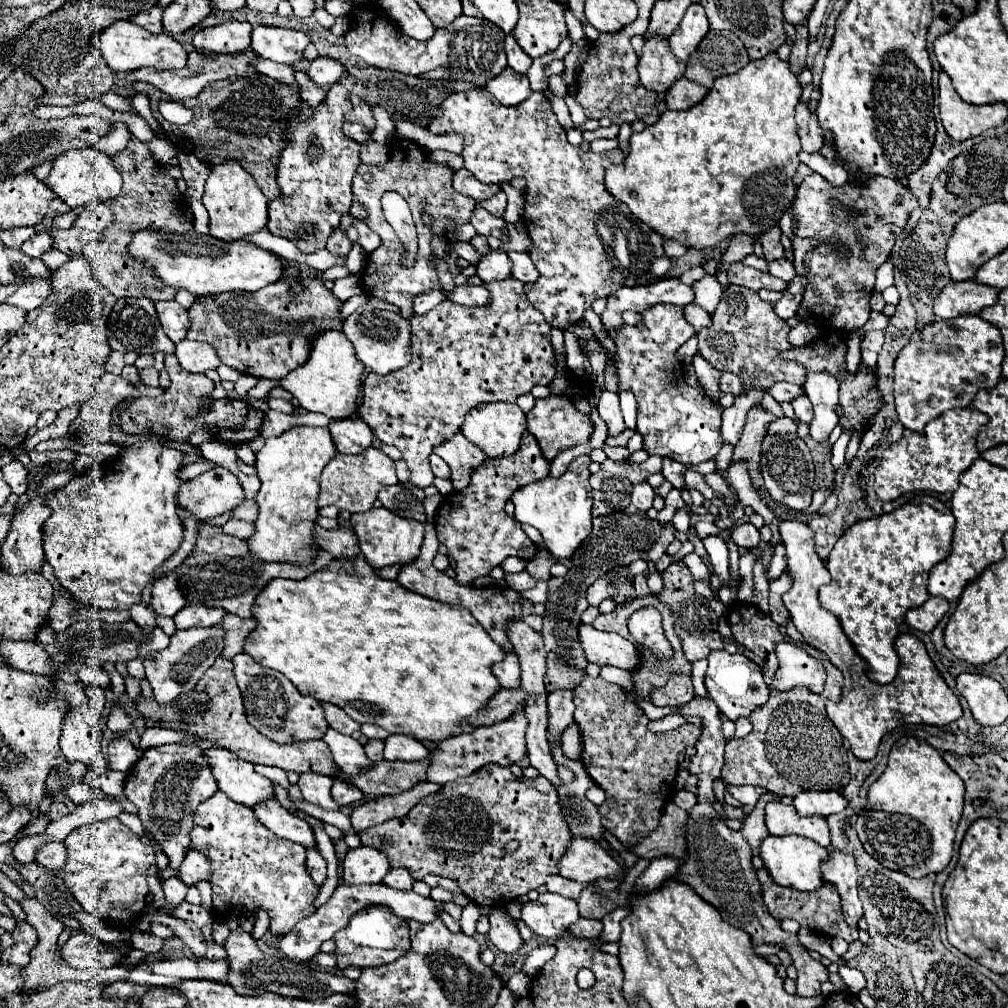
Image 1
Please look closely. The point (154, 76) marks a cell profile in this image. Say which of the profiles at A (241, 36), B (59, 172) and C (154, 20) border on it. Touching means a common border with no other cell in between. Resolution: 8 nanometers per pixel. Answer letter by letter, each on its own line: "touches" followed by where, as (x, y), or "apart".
A: touches (221, 55)
B: apart
C: apart

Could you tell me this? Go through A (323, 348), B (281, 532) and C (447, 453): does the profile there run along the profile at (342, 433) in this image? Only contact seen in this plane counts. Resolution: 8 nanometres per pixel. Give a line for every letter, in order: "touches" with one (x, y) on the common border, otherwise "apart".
A: touches (344, 419)
B: touches (332, 439)
C: apart

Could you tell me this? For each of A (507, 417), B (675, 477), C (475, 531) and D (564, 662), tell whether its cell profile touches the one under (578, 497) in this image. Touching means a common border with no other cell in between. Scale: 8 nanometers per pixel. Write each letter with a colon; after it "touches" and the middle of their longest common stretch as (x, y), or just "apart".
A: apart
B: apart
C: touches (528, 483)
D: touches (586, 538)

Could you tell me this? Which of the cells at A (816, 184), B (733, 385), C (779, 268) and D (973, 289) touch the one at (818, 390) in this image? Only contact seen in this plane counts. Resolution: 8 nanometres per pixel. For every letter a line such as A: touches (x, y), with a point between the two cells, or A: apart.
A: touches (823, 371)
B: apart
C: apart
D: apart

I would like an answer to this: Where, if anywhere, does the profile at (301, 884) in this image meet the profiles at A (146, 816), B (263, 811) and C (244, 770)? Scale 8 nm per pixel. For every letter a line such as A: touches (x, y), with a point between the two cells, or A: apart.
A: touches (194, 816)
B: touches (274, 833)
C: touches (235, 801)

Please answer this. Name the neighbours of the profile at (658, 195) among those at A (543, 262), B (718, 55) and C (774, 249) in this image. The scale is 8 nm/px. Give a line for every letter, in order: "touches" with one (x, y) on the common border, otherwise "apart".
A: touches (626, 204)
B: touches (728, 74)
C: touches (767, 231)

